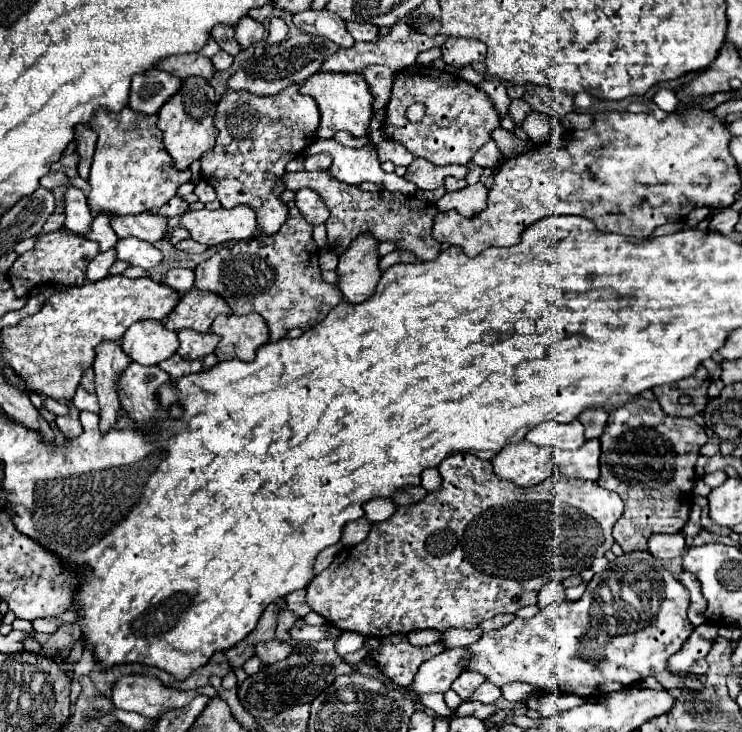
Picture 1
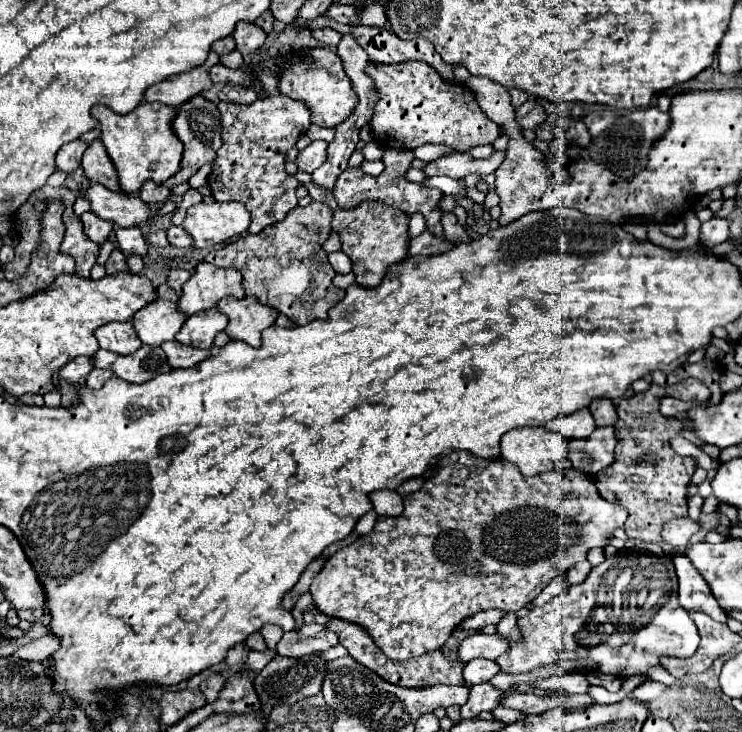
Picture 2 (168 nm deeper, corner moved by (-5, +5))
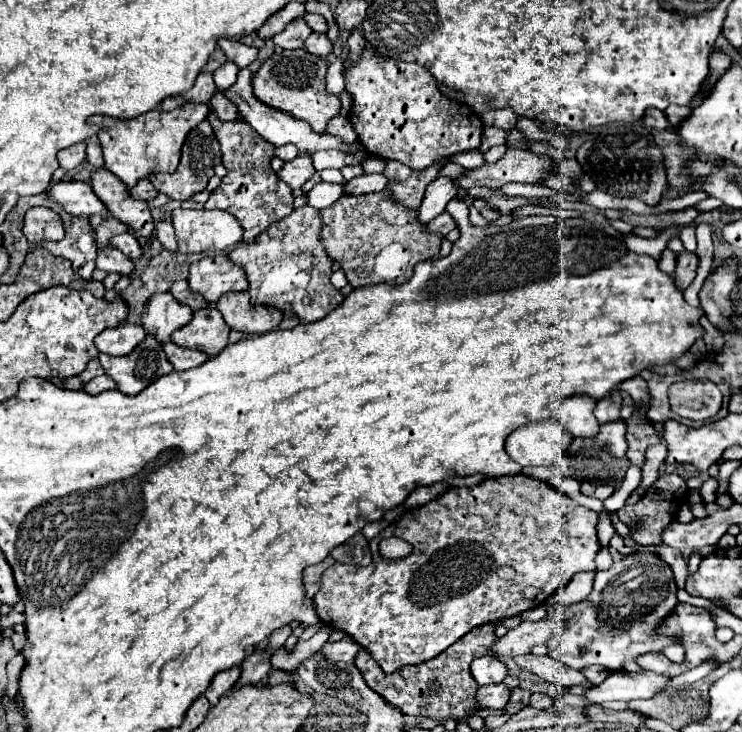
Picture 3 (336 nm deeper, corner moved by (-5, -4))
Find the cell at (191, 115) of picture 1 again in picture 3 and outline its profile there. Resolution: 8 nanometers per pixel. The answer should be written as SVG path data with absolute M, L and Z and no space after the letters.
M205 119L201 121L201 125L197 125L195 129L189 131L187 139L185 139L185 145L183 145L183 153L181 153L181 163L177 167L175 173L171 175L153 175L149 177L151 183L155 185L155 189L159 193L165 193L169 195L171 199L175 201L185 201L189 195L193 193L199 193L207 187L207 181L213 177L213 167L221 163L221 151L219 151L219 141L213 133L213 127L211 123Z

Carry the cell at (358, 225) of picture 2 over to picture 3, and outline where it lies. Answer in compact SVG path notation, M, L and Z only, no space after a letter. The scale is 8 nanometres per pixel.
M379 191L369 195L343 195L331 207L323 209L321 215L323 215L323 231L321 231L323 245L329 257L341 265L353 287L377 285L377 283L403 285L405 281L409 281L409 277L413 275L413 267L419 261L433 259L439 255L441 237L427 233L425 225L417 221L417 211L405 209L403 205L391 201L389 191Z

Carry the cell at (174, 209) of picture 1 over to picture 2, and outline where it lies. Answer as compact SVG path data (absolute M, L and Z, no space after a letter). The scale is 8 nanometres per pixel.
M145 182L141 186L141 192L139 192L139 198L143 202L153 202L153 204L161 204L161 202L167 202L171 198L171 190L165 186L165 184L153 184L153 182Z

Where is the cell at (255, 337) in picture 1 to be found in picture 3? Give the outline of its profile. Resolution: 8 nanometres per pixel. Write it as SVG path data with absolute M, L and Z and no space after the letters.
M227 293L215 305L225 323L241 333L247 335L263 335L279 327L283 315L279 309L269 307L253 307L249 303L249 293Z

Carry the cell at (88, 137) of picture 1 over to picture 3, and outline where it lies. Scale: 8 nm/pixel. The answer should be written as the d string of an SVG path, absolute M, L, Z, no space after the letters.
M107 167L95 169L91 175L91 187L95 195L105 203L105 207L111 211L113 217L127 223L141 245L147 245L153 235L153 217L145 201L135 201L129 197L125 183L121 183L119 177L113 177Z

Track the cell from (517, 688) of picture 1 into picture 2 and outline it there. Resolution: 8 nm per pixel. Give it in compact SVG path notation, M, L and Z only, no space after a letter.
M561 674L561 676L551 676L551 678L545 678L545 680L537 680L537 682L531 682L535 688L543 688L543 690L563 690L563 692L579 692L579 694L585 694L589 692L589 684L585 680L583 674Z

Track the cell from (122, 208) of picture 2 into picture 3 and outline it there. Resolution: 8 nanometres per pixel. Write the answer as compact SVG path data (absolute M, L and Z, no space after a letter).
M59 181L51 187L49 197L53 201L59 201L65 207L65 211L71 215L87 215L87 217L101 215L103 219L109 217L109 209L97 199L91 185L87 183Z

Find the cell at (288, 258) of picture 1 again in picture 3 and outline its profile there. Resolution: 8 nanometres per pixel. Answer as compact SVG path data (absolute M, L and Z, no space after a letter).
M305 205L277 221L253 243L239 243L229 253L229 261L239 265L247 275L253 305L293 311L301 323L315 323L343 301L341 293L329 281L331 259L321 245L321 227L321 213Z

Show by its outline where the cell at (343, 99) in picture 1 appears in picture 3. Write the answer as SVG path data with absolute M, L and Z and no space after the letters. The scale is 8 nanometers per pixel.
M305 49L295 51L279 51L271 55L261 69L253 75L253 93L263 103L281 109L295 119L303 119L311 125L315 133L325 133L327 123L339 113L341 101L337 95L331 95L325 87L327 63L321 57L307 53Z

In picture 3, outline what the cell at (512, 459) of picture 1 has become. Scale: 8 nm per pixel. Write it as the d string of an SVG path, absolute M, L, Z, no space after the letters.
M557 419L545 423L529 423L515 429L507 441L507 455L521 467L553 467L571 439Z

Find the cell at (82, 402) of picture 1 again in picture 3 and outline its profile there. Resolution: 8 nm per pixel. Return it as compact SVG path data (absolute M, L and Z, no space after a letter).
M99 375L99 377L93 377L91 381L87 381L87 383L85 383L85 389L87 389L87 393L97 395L97 393L101 393L101 391L115 389L115 381L113 381L109 375Z

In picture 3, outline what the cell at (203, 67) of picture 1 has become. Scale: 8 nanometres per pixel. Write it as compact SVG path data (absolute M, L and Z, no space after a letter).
M241 69L241 75L239 79L235 81L235 85L231 85L229 89L223 91L223 95L233 101L239 109L241 109L241 115L243 119L261 135L265 137L269 143L273 143L275 147L281 147L281 145L287 145L287 143L293 143L297 145L299 151L303 153L315 153L315 151L321 151L321 149L339 149L339 151L355 151L359 149L361 145L359 143L353 143L353 145L343 145L339 137L335 135L327 135L327 133L313 133L313 129L309 129L309 125L305 121L299 121L287 113L281 113L279 109L273 109L269 105L265 105L263 101L259 101L255 95L253 95L253 73L249 69Z

